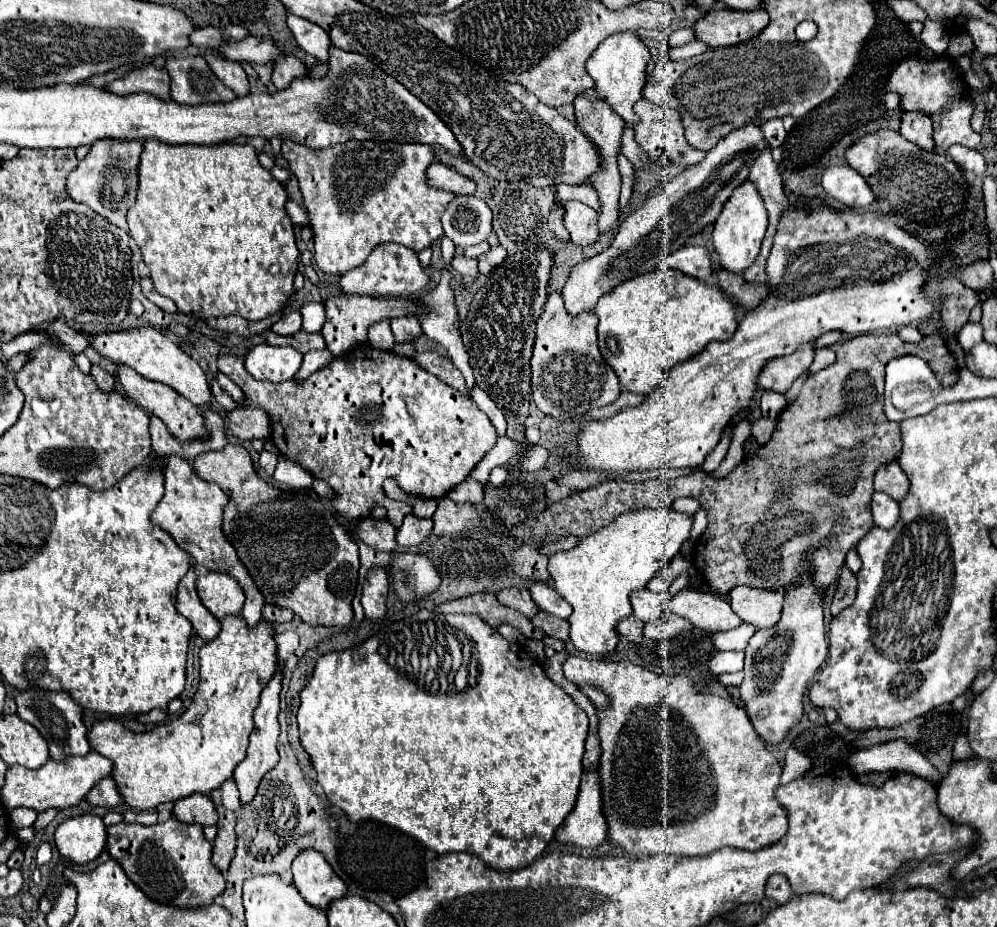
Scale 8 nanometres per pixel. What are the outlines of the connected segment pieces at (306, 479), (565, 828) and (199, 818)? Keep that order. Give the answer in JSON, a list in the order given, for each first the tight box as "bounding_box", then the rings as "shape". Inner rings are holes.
[{"bounding_box":[275,455,313,492],"shape":[[[281,455],[278,457],[275,469],[275,480],[282,484],[289,484],[289,486],[297,486],[303,492],[313,490],[313,476]]]},{"bounding_box":[555,770,607,850],"shape":[[[597,770],[583,774],[577,804],[555,832],[555,842],[595,850],[607,838],[607,824],[601,814],[601,792]]]},{"bounding_box":[173,794,217,826],"shape":[[[191,794],[187,798],[181,798],[175,802],[173,814],[181,822],[189,824],[201,824],[201,826],[211,826],[217,824],[217,810],[215,804],[209,796],[205,794]]]}]

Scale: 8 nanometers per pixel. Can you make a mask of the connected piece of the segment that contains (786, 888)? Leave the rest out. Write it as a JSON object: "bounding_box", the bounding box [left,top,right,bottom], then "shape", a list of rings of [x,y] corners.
{"bounding_box":[765,874,793,904],"shape":[[[773,874],[767,880],[765,896],[769,900],[775,900],[777,904],[785,904],[793,896],[793,890],[791,890],[791,886],[789,886],[789,882],[787,882],[787,878],[783,874]]]}

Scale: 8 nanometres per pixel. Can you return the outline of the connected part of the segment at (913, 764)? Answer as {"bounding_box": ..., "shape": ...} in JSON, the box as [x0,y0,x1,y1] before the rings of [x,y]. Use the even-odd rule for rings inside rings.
{"bounding_box":[849,740,941,784],"shape":[[[891,740],[889,744],[877,744],[861,750],[849,758],[849,766],[853,774],[903,770],[921,776],[933,784],[941,782],[939,772],[907,740]]]}

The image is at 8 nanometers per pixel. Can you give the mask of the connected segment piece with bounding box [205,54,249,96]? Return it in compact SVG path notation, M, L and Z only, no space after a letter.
M207 54L205 60L209 62L211 70L215 72L215 76L227 86L231 88L237 96L245 96L249 94L249 80L247 74L243 72L239 62L231 62L231 60L217 60L215 56Z

